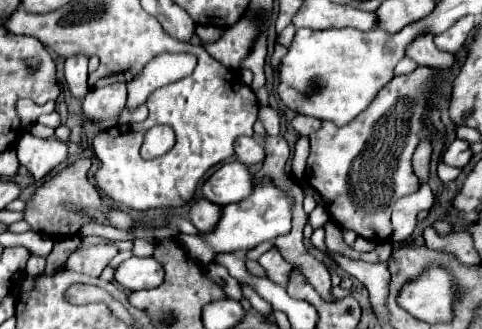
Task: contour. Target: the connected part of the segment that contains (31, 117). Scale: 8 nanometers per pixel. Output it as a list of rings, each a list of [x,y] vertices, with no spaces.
[[[23,98],[19,104],[17,104],[17,114],[19,114],[19,120],[23,126],[31,126],[37,122],[37,118],[41,114],[49,114],[55,110],[55,102],[47,102],[45,106],[37,106],[35,102]]]

